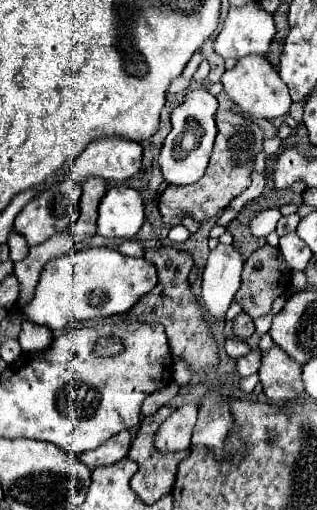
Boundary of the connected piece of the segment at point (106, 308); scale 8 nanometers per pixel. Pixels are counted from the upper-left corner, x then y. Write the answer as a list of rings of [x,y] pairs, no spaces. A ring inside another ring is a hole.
[[[108,247],[70,251],[44,265],[32,299],[20,311],[30,323],[56,331],[70,321],[92,321],[126,313],[138,297],[156,285],[156,279],[156,267],[146,259],[126,257]]]

